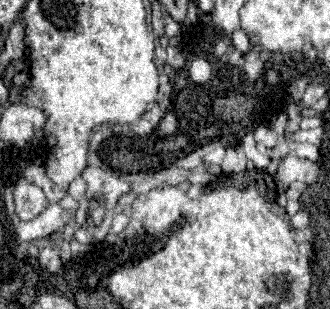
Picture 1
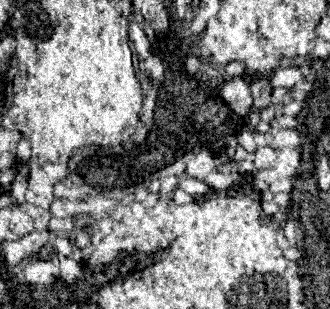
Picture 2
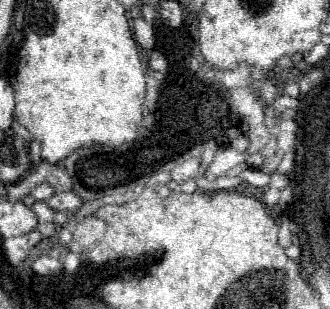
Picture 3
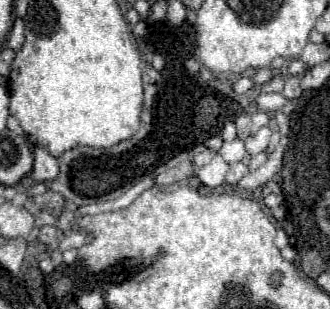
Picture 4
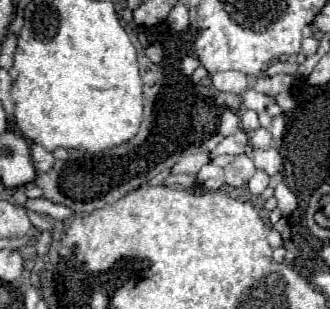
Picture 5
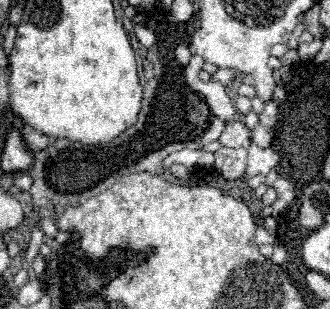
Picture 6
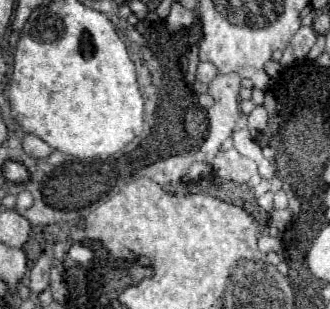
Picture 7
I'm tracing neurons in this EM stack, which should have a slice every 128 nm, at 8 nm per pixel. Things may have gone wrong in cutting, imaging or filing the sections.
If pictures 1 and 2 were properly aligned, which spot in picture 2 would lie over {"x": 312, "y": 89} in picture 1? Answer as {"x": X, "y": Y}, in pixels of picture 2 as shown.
{"x": 291, "y": 92}

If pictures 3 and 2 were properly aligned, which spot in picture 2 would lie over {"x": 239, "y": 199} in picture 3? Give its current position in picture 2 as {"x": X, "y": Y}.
{"x": 235, "y": 202}

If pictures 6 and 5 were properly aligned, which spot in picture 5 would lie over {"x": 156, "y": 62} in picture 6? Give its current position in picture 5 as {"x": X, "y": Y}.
{"x": 157, "y": 71}

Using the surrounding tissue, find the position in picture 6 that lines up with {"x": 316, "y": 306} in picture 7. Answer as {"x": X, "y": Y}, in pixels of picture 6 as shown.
{"x": 307, "y": 302}

